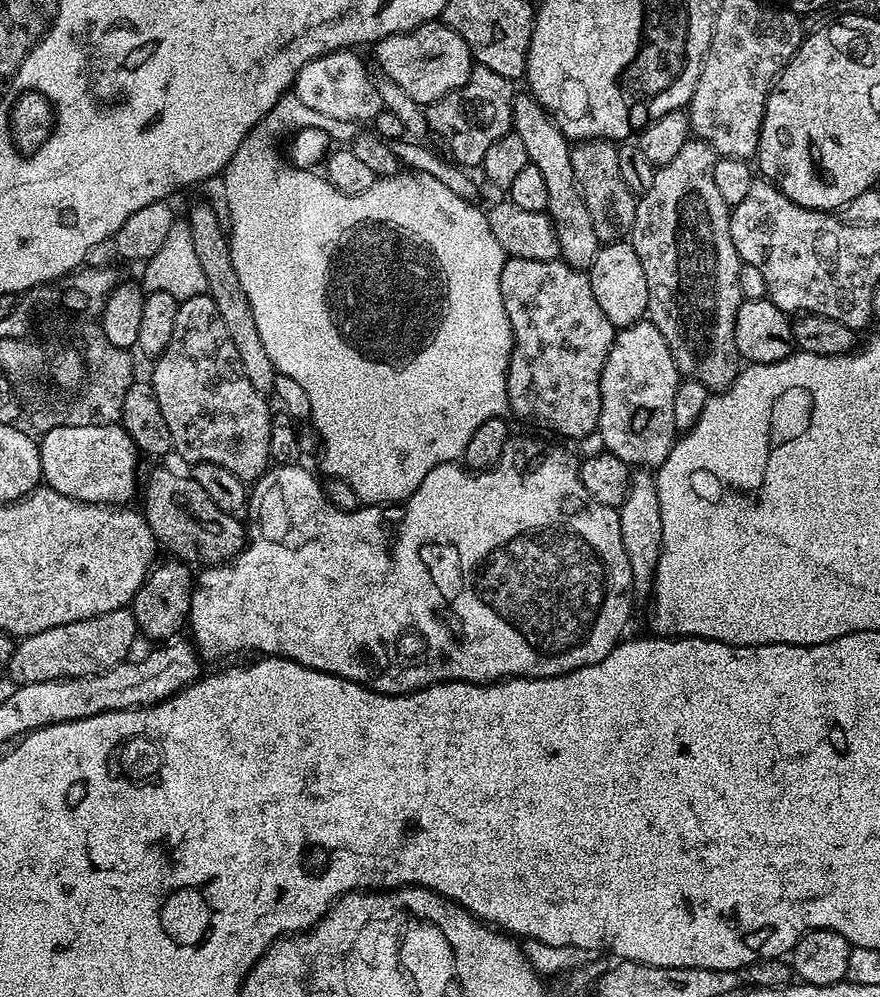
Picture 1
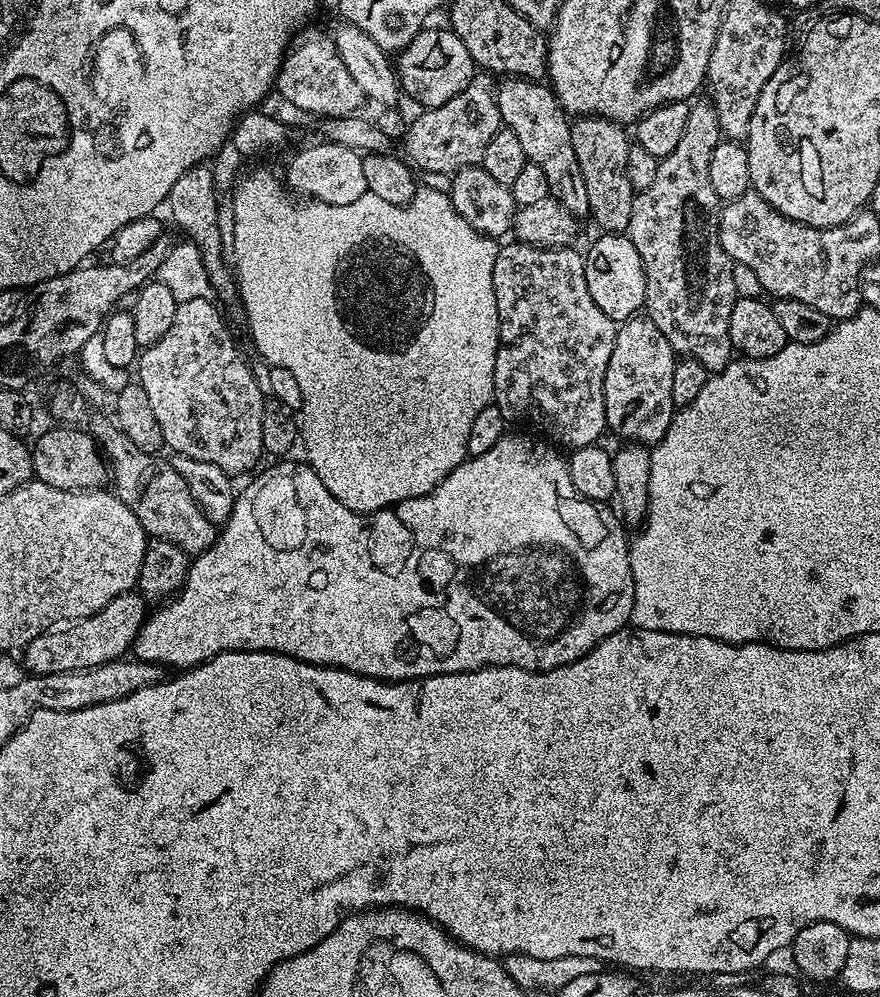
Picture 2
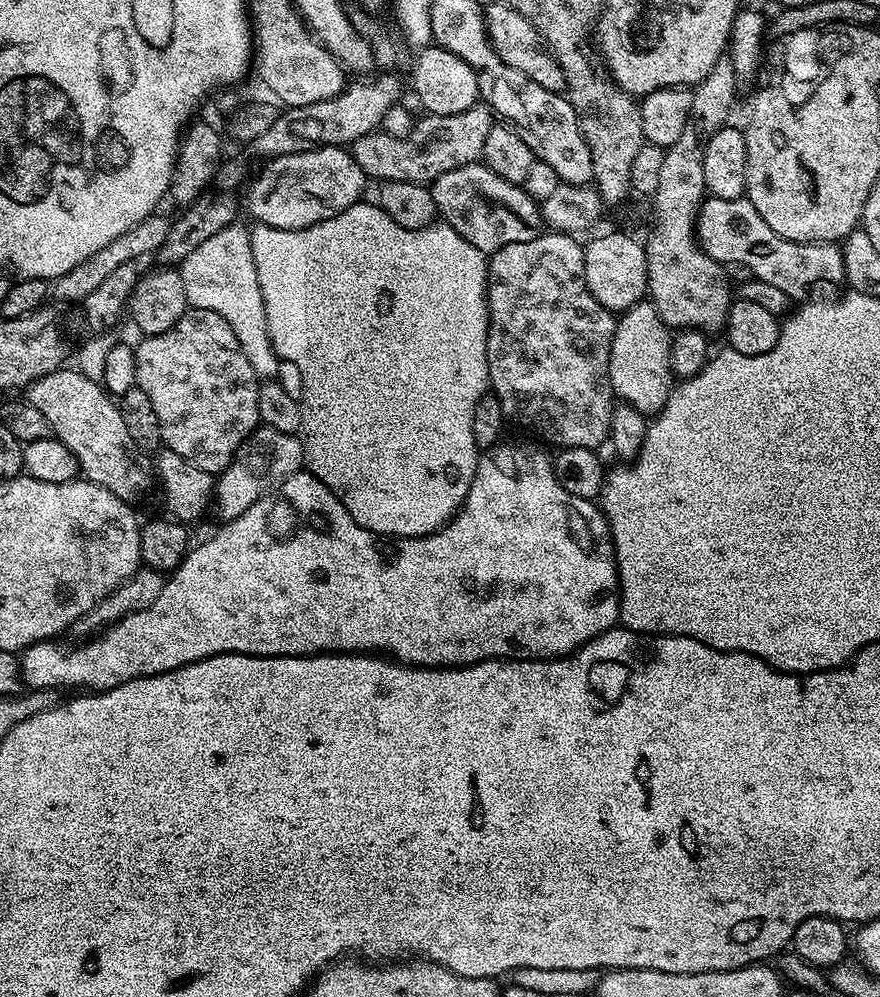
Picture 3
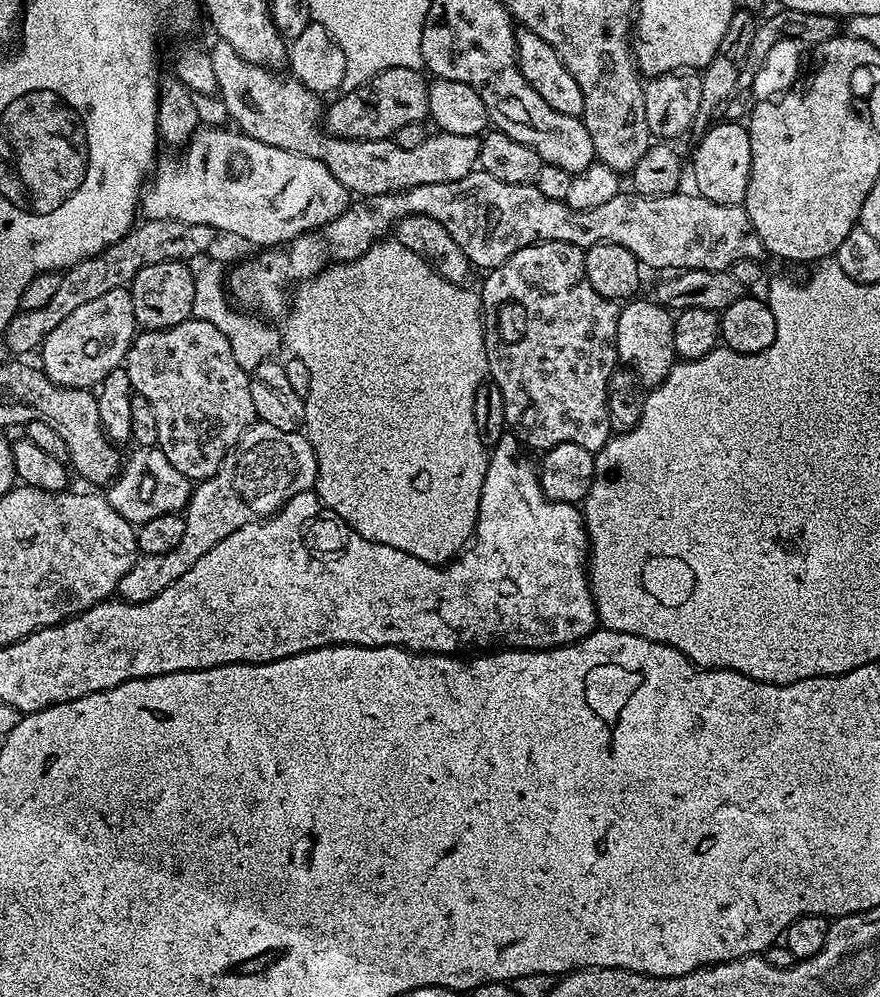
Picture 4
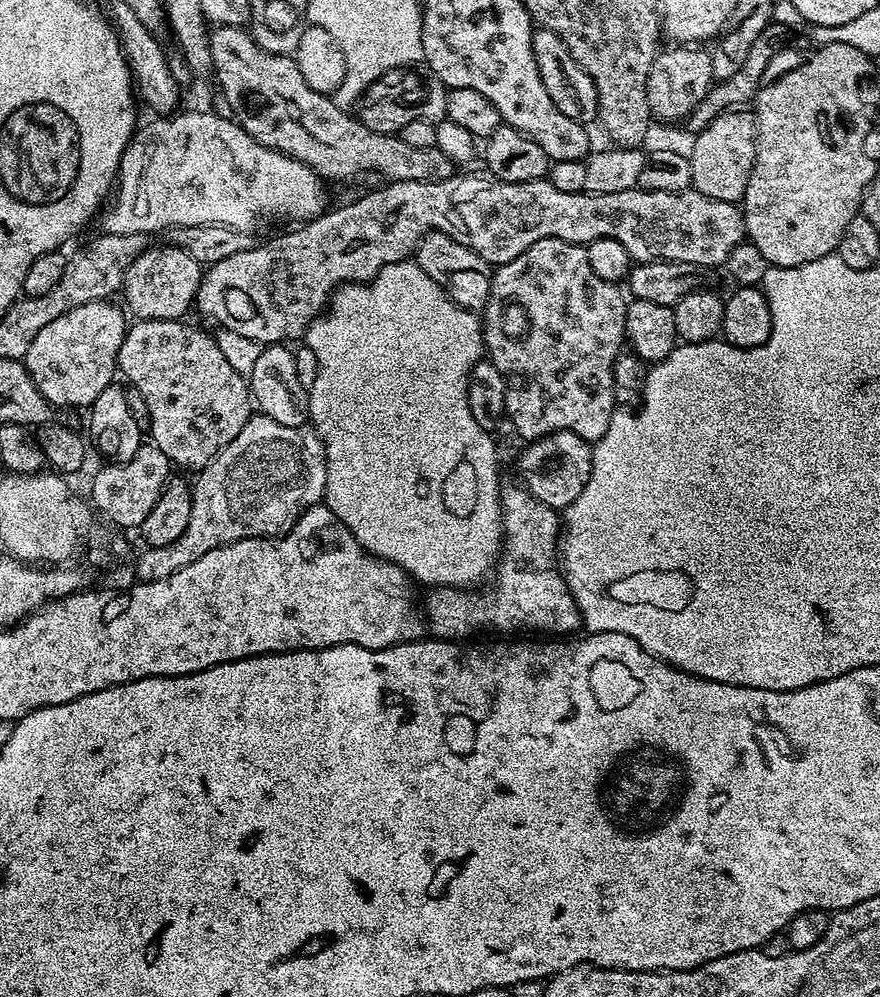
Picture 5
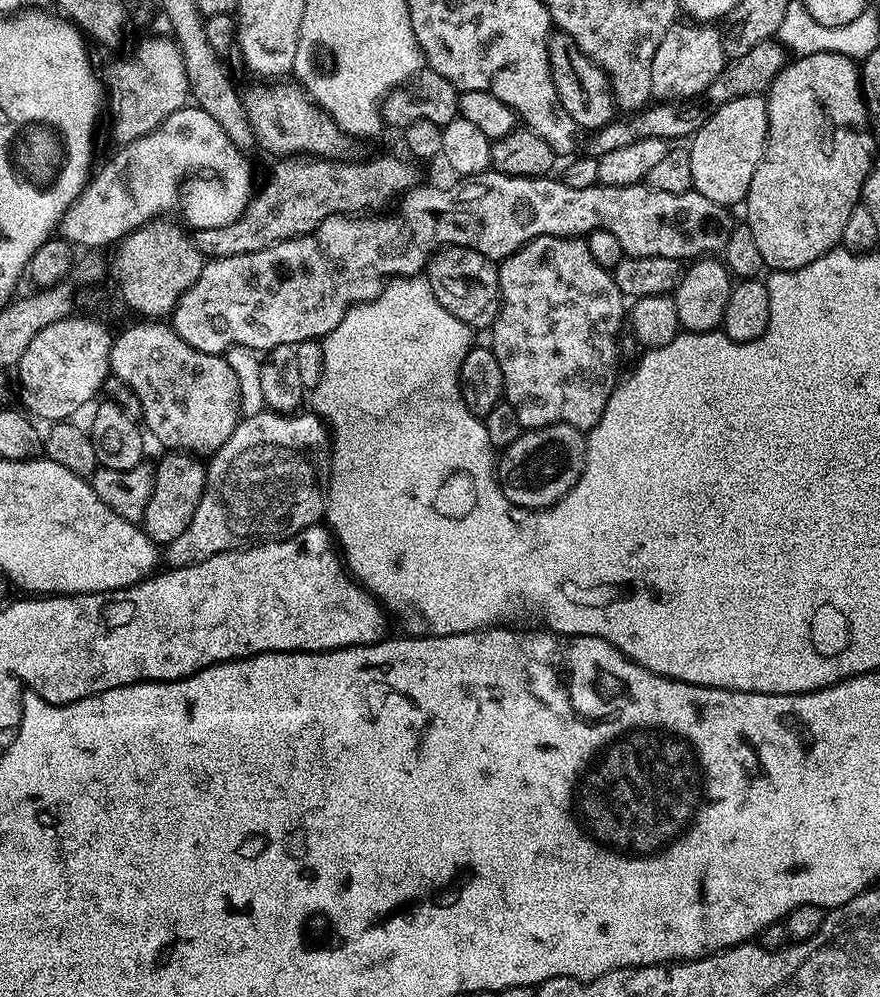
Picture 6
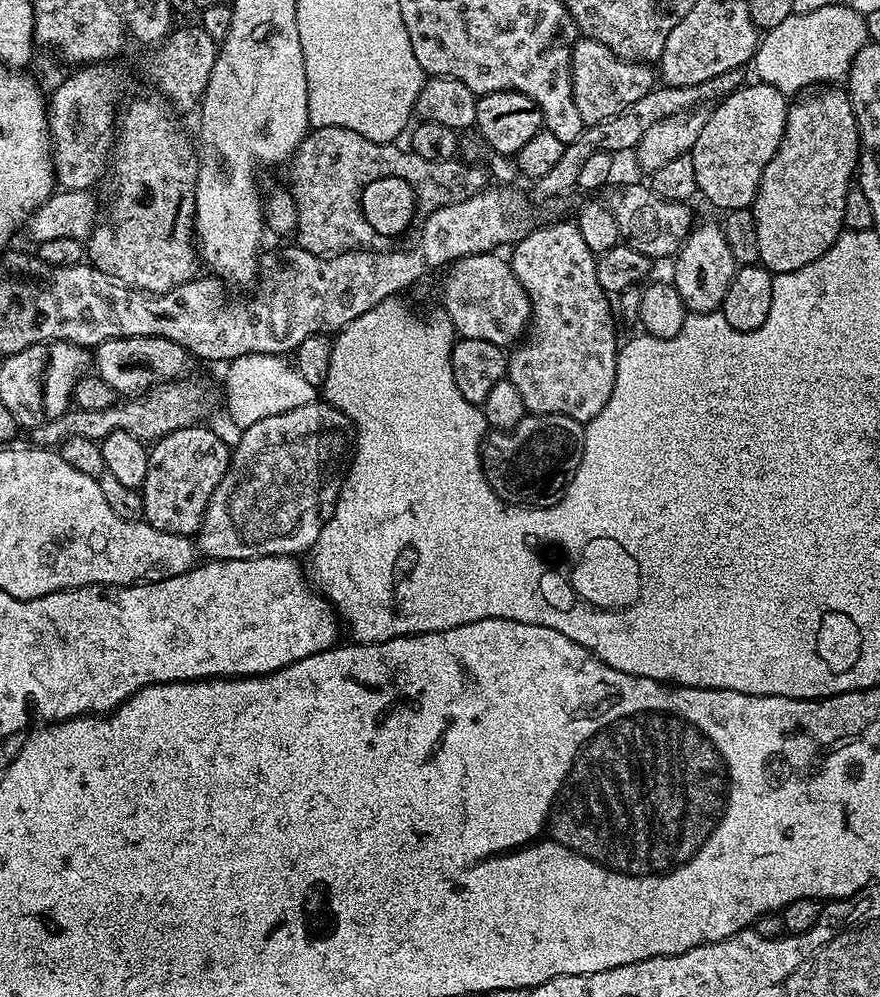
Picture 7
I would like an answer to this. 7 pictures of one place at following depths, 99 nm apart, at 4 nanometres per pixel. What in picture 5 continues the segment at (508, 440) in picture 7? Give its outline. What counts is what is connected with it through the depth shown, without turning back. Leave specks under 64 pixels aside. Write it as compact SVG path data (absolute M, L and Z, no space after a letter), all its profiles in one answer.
M555 432L540 440L525 443L523 447L524 453L520 456L523 487L535 500L546 506L557 510L569 508L578 494L582 494L586 482L590 482L593 445L573 432Z

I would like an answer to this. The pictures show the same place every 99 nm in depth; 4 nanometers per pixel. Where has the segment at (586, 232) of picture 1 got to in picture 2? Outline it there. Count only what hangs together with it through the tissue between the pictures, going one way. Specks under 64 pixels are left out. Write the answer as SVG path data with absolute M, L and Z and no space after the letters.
M508 78L499 85L496 101L503 127L518 134L522 150L526 150L528 163L539 166L542 174L546 174L551 199L558 201L572 216L587 217L586 182L582 180L582 170L574 154L572 124L569 113L556 99L556 93L544 82Z

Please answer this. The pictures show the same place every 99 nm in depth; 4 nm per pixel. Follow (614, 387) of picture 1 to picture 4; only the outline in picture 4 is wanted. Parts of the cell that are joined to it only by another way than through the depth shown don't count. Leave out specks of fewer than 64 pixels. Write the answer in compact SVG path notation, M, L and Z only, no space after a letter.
M632 298L620 308L618 318L618 334L616 335L616 354L619 363L636 377L641 385L655 386L661 384L670 374L678 357L674 350L674 326L676 321L673 313L655 299L640 300Z

